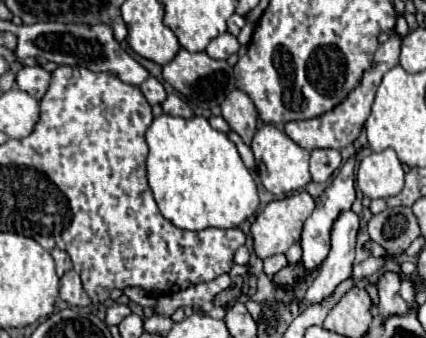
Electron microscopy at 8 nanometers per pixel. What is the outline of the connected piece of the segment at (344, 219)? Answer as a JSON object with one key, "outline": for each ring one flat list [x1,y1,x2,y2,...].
{"outline":[[345,210,335,218,331,228,331,252,321,264,321,272,307,288,301,300,303,308,321,302,335,290,339,282,351,276,357,232,359,232,359,216,355,212]]}

